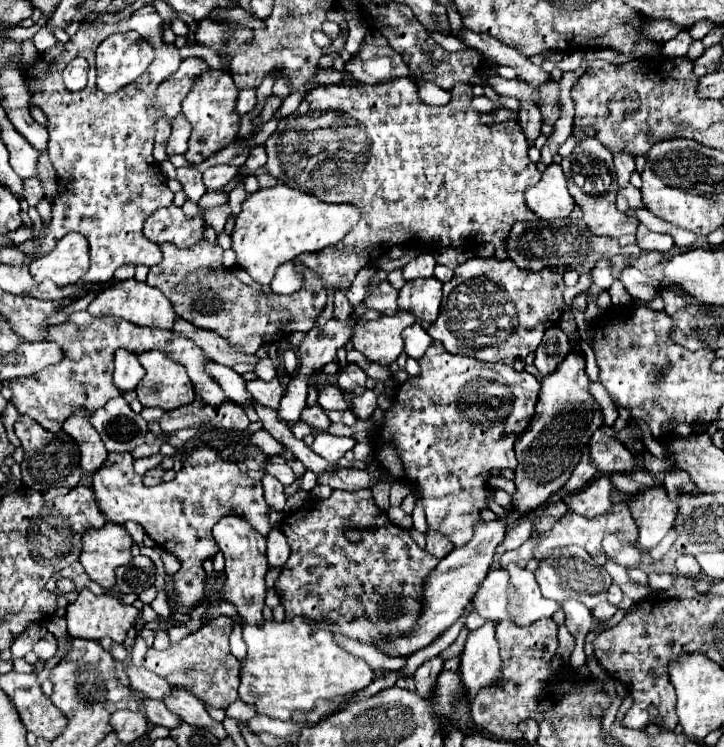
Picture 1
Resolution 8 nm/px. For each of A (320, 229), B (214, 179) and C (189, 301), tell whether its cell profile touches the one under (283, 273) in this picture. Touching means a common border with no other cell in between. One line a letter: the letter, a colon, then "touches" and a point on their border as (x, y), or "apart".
A: touches (286, 262)
B: apart
C: touches (283, 294)

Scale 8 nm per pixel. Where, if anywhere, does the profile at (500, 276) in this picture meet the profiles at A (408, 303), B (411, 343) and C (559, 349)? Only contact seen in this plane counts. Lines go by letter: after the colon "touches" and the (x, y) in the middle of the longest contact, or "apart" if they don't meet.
A: touches (440, 303)
B: touches (429, 335)
C: touches (543, 335)

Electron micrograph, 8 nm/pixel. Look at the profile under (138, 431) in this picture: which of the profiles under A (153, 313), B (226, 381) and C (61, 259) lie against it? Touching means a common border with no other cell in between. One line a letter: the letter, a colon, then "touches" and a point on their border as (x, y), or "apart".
A: apart
B: apart
C: apart

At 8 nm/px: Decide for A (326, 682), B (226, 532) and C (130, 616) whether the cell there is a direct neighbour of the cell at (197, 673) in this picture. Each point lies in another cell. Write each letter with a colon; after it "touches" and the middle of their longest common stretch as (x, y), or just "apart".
A: touches (239, 679)
B: touches (186, 635)
C: apart

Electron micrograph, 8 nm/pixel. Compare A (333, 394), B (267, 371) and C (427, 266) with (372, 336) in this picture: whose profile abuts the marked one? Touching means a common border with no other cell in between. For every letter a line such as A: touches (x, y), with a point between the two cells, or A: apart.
A: apart
B: apart
C: apart

